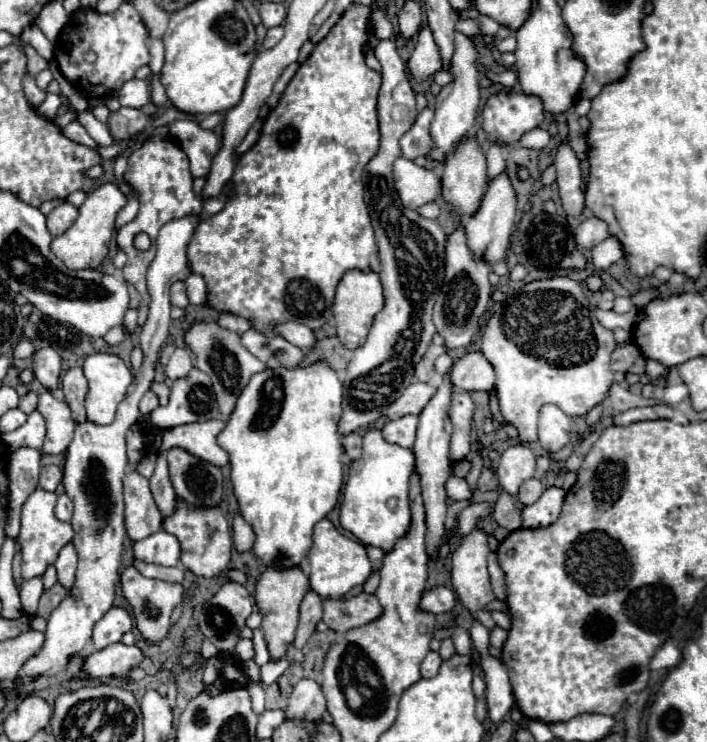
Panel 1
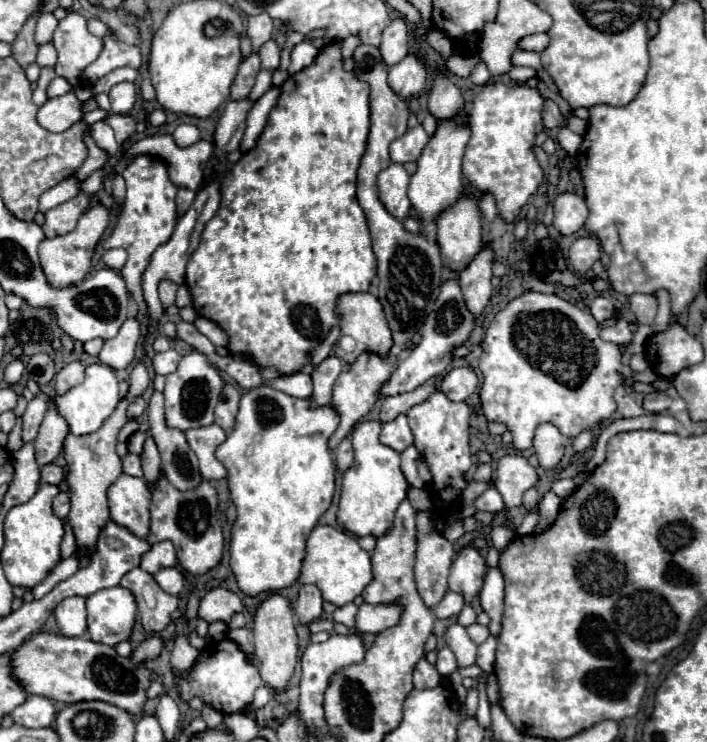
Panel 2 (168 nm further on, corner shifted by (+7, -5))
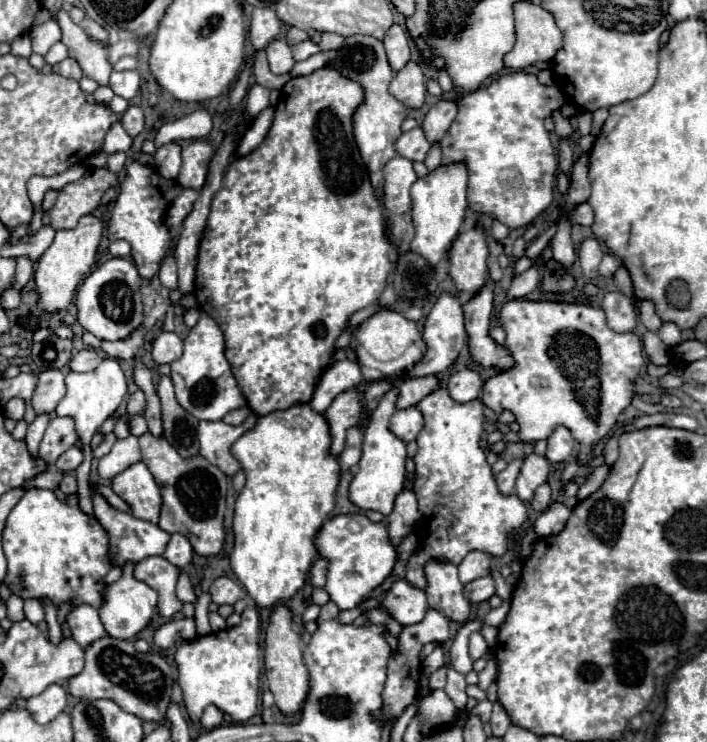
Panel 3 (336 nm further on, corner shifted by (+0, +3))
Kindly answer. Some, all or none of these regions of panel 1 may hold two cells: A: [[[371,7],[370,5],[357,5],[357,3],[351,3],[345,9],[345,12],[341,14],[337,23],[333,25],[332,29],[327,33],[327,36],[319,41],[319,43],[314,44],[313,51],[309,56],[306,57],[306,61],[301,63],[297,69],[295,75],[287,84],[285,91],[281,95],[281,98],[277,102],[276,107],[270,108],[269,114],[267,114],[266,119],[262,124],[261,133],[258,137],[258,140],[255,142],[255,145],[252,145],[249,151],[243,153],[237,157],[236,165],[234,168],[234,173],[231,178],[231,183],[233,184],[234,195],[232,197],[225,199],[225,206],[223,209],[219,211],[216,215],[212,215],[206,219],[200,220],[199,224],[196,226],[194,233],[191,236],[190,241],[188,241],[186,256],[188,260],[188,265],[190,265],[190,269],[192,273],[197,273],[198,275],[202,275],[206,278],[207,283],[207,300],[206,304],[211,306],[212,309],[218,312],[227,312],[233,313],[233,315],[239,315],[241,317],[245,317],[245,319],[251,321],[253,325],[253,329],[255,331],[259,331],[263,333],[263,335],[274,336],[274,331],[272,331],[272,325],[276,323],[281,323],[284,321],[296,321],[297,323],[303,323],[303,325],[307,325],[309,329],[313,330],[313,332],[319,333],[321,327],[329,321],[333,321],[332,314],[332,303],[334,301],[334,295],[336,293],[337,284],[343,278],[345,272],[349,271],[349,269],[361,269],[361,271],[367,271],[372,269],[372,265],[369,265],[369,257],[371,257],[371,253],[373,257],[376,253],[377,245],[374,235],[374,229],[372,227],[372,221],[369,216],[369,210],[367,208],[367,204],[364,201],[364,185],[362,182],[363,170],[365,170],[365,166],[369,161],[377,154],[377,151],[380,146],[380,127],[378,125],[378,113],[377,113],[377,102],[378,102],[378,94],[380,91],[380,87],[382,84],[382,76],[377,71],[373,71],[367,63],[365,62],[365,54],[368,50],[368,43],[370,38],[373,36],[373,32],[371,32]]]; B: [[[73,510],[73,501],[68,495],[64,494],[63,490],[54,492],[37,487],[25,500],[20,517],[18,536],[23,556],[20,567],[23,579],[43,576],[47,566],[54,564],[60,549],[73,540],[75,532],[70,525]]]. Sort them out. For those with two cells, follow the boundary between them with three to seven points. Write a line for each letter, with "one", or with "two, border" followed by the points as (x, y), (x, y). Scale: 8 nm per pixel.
A: one
B: two, border (59, 492), (54, 504), (53, 513), (62, 522), (69, 522)

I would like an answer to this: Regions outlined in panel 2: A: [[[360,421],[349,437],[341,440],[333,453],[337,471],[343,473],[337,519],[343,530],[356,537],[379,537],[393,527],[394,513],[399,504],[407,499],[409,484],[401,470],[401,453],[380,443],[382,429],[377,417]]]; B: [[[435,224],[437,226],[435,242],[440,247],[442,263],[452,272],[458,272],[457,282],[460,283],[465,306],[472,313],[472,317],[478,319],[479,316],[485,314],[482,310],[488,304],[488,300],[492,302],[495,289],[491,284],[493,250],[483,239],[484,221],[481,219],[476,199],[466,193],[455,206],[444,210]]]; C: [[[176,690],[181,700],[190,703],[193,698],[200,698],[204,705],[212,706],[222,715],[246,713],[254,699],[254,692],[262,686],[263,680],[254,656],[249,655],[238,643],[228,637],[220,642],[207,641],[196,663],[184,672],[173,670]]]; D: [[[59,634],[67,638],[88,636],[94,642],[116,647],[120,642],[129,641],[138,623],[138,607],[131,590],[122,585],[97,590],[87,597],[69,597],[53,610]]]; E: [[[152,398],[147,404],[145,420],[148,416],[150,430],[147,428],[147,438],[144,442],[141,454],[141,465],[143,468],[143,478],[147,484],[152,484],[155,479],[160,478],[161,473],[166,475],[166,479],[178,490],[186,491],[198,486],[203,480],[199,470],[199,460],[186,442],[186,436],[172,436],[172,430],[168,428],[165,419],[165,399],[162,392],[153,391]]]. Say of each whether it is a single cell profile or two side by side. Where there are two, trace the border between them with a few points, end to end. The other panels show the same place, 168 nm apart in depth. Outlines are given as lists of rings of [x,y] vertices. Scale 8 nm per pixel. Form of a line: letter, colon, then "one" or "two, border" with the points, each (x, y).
A: two, border (350, 436), (353, 462), (349, 468), (342, 472)
B: two, border (485, 243), (472, 259), (458, 273)
C: one
D: two, border (85, 597), (86, 616), (87, 635)
E: two, border (148, 434), (152, 436), (157, 447), (160, 458), (160, 470), (162, 472)

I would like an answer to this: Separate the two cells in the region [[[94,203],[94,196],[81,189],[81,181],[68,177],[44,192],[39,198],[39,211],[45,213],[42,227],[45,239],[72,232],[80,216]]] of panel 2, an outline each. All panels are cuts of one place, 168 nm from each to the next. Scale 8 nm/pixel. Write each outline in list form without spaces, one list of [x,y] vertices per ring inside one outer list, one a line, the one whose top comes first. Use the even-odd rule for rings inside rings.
[[[68,177],[63,182],[59,182],[56,186],[44,192],[39,198],[39,211],[42,213],[48,212],[48,210],[59,206],[74,198],[78,195],[78,191],[81,190],[81,181],[77,181],[75,177]]]
[[[78,191],[78,195],[59,204],[45,213],[45,221],[42,227],[45,239],[53,239],[72,232],[76,228],[80,216],[94,203],[94,196]]]

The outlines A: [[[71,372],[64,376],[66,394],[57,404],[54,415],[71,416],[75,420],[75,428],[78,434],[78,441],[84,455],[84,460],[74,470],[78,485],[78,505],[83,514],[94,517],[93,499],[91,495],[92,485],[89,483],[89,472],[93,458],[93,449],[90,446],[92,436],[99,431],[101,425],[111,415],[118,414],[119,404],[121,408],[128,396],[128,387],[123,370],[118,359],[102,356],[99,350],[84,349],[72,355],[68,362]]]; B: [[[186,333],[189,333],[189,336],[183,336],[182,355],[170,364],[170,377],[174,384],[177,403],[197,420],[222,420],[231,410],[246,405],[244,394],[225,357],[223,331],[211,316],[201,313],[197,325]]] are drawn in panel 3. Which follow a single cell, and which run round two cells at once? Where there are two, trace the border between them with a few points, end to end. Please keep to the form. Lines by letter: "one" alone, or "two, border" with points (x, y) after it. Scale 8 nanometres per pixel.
A: two, border (103, 356), (97, 365), (89, 371), (71, 371)
B: one

